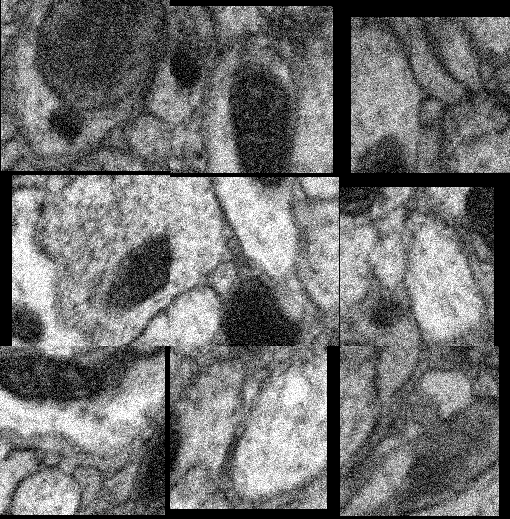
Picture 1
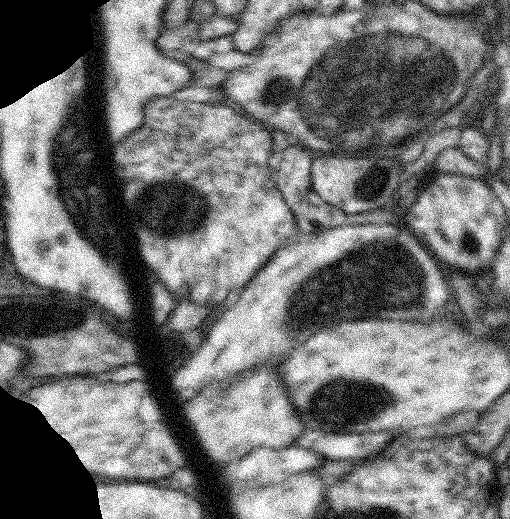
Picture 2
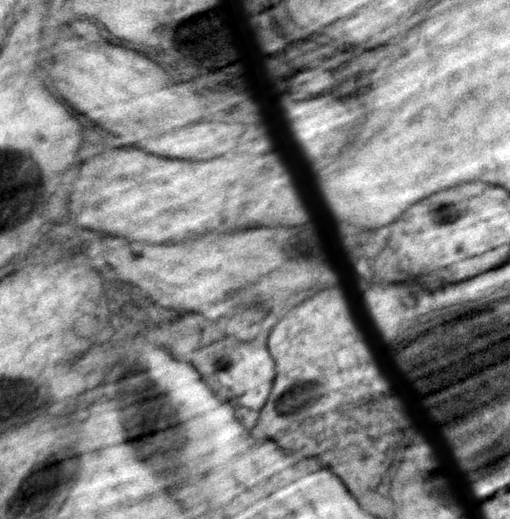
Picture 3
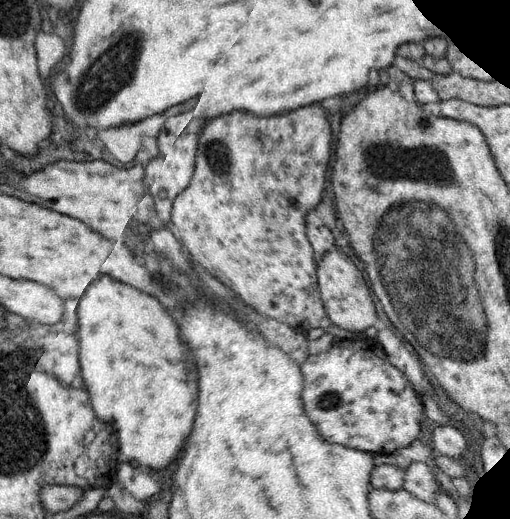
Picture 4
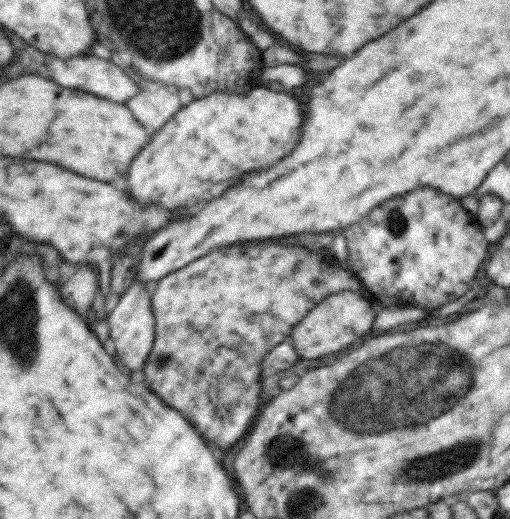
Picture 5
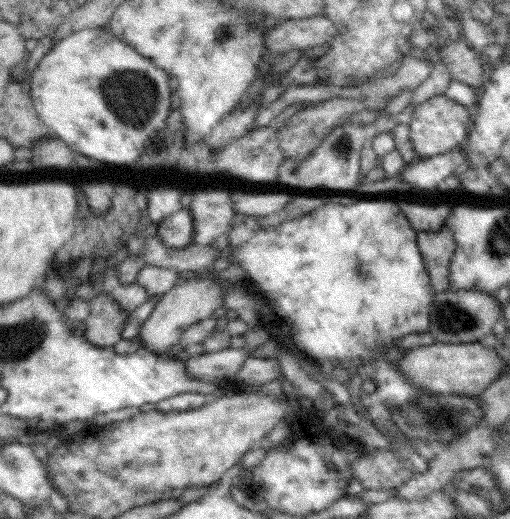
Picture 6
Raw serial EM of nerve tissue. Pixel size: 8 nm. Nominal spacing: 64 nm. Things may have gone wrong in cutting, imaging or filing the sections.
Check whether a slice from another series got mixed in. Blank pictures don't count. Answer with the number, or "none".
6

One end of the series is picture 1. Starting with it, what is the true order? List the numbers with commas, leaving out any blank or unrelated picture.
1, 2, 3, 4, 5

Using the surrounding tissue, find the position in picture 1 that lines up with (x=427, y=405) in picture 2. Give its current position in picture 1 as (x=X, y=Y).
(x=404, y=137)

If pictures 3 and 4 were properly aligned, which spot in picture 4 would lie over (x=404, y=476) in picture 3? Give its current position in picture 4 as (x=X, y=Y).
(x=354, y=153)

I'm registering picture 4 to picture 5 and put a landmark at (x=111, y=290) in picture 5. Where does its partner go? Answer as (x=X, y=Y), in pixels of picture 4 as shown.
(x=149, y=159)

